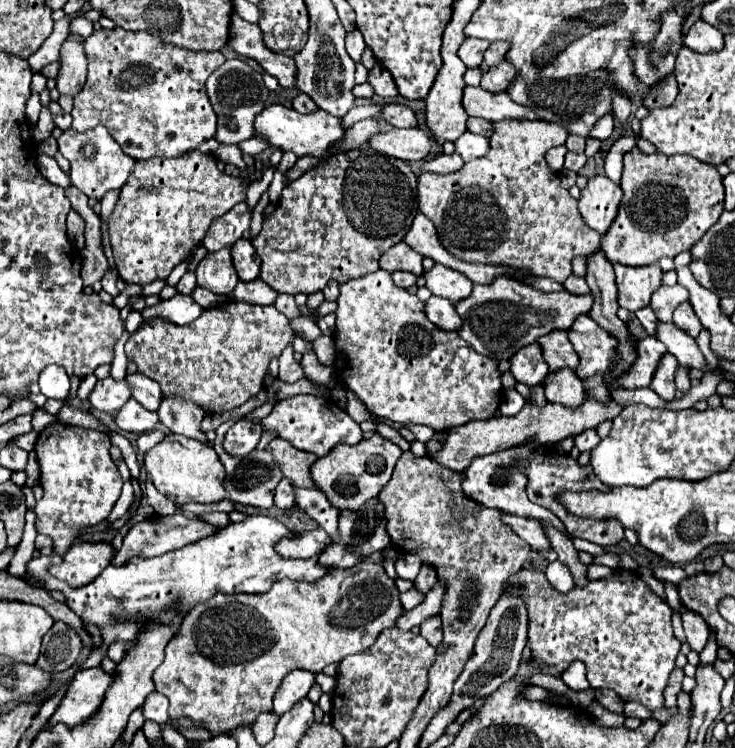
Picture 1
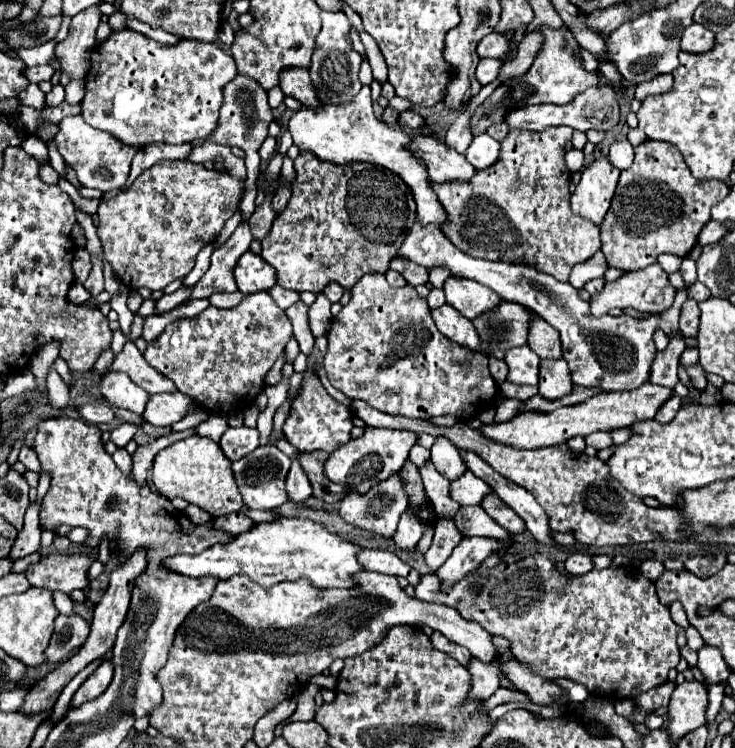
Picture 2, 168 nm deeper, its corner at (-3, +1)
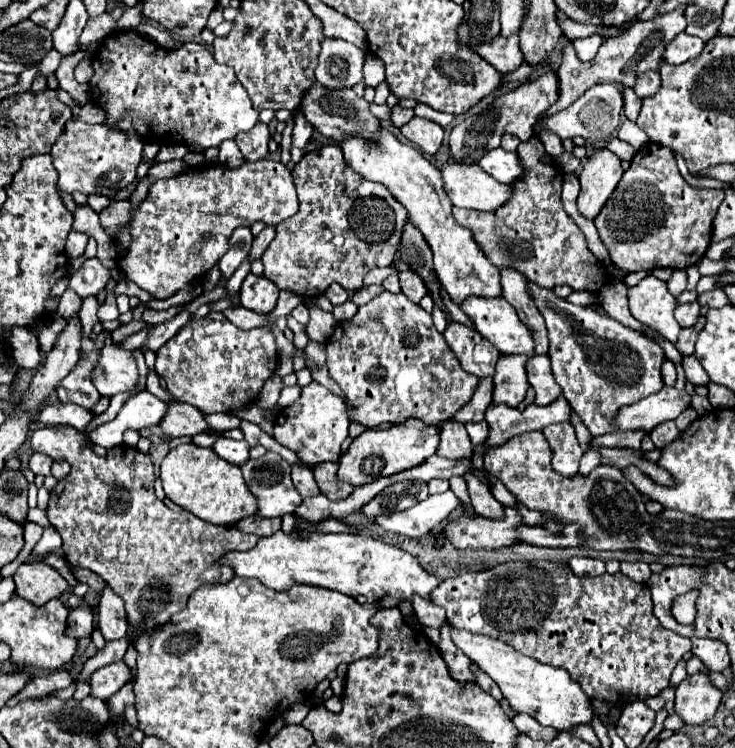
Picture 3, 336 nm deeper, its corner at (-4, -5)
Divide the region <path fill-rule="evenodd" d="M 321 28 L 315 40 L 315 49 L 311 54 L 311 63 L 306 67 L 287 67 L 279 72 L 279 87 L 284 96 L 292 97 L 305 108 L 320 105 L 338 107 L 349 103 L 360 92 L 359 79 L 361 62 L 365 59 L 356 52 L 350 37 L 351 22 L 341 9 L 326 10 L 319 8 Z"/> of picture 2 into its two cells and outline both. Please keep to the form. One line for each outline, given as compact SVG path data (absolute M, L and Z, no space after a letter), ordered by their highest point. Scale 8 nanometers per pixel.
M319 8L319 18L321 28L315 40L315 49L311 54L309 76L321 105L338 107L352 101L352 98L360 92L363 84L359 79L359 69L365 59L353 48L350 37L351 22L343 10L329 11Z
M287 67L279 72L279 87L284 96L292 97L305 108L315 108L321 105L309 76L309 68Z

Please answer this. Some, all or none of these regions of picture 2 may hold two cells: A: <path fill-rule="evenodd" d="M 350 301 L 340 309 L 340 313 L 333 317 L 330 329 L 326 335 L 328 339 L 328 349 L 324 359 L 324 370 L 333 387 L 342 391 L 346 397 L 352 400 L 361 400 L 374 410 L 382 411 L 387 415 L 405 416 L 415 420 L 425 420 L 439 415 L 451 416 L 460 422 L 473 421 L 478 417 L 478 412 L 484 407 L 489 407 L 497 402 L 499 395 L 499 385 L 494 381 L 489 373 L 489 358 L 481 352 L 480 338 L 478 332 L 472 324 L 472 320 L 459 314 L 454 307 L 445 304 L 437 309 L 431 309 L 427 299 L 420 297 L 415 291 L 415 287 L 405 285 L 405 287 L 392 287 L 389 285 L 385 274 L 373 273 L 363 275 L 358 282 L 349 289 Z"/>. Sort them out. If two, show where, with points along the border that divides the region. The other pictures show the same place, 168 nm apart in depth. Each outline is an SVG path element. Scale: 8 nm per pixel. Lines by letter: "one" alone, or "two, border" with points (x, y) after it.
A: two, border (431, 309), (431, 318), (435, 326), (444, 335), (474, 350), (480, 350)

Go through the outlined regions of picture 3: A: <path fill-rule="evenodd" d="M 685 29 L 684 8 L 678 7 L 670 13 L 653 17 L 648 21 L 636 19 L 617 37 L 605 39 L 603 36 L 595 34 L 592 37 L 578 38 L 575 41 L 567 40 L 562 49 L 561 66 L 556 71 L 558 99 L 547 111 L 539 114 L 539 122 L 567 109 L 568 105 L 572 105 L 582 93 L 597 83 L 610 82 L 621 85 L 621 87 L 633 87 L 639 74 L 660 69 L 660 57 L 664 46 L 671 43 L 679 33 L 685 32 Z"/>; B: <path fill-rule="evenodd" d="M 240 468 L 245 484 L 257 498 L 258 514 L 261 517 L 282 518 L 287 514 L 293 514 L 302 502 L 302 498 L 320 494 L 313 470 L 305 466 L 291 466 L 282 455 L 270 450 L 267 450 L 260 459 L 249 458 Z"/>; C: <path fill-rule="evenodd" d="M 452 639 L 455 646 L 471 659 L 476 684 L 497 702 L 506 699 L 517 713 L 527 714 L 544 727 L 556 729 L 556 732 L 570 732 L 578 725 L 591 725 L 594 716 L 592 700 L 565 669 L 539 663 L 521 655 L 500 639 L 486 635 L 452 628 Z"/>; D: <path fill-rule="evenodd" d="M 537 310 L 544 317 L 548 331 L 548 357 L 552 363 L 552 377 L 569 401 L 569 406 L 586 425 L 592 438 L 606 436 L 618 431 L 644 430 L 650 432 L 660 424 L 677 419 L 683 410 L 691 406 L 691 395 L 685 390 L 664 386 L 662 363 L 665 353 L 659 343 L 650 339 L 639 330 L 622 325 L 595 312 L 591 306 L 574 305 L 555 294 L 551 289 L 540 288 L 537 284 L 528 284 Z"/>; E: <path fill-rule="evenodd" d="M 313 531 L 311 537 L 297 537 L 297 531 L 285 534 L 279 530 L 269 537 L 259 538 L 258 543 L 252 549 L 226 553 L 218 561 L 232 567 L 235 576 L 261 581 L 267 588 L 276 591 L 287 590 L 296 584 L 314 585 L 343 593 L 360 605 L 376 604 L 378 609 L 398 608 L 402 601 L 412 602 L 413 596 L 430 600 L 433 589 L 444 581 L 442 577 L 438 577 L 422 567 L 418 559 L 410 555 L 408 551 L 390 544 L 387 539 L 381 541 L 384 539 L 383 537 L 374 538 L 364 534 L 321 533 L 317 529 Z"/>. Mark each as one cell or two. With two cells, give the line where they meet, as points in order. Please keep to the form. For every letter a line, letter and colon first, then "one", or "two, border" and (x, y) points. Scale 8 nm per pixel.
A: two, border (604, 38), (597, 52), (587, 61), (581, 60), (574, 53), (572, 41)
B: two, border (292, 466), (290, 471), (291, 480), (294, 488), (302, 497)
C: two, border (472, 664), (474, 663), (496, 684), (504, 697)
D: two, border (664, 386), (649, 396), (623, 406), (613, 419), (613, 426), (616, 431)
E: one

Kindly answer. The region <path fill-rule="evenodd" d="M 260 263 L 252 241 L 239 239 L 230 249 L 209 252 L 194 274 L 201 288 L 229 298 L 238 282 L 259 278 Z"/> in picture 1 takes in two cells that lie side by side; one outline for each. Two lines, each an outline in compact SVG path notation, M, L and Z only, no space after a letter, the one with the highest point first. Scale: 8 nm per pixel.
M239 239L231 249L232 262L237 277L242 282L249 282L259 278L260 257L256 255L255 247L249 239Z
M231 249L209 252L198 263L194 274L201 288L228 298L240 282L232 262Z

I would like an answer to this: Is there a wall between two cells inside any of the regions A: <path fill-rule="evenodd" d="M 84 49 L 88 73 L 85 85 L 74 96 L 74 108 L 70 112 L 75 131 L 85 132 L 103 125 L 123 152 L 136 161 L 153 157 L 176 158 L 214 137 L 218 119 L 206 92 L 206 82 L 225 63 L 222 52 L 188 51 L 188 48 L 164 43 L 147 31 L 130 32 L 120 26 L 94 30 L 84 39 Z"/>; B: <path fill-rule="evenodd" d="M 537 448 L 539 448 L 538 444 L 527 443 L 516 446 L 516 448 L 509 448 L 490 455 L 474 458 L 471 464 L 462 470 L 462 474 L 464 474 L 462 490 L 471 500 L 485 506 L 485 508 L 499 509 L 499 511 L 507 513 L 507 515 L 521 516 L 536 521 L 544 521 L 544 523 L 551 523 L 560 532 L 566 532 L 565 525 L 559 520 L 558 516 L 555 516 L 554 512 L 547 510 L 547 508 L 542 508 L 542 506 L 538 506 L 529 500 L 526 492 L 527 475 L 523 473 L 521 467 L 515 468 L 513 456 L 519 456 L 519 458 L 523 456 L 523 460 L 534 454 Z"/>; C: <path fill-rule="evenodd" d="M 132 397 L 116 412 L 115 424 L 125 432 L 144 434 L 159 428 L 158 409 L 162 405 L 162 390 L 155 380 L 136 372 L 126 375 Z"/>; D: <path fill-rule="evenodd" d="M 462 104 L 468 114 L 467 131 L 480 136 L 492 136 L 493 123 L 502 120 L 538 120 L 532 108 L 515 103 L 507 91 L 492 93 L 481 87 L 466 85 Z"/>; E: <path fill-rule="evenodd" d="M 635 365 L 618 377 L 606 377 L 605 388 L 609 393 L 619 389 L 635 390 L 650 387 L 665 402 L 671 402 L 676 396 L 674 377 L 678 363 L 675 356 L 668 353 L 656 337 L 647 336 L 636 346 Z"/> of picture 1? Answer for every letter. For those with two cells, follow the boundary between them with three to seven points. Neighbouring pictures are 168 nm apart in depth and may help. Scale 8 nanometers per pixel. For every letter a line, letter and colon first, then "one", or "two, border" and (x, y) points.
A: one
B: one
C: two, border (132, 397), (145, 408), (157, 413)
D: two, border (468, 117), (483, 117), (492, 123)
E: two, border (667, 354), (659, 360), (649, 384), (650, 386)

